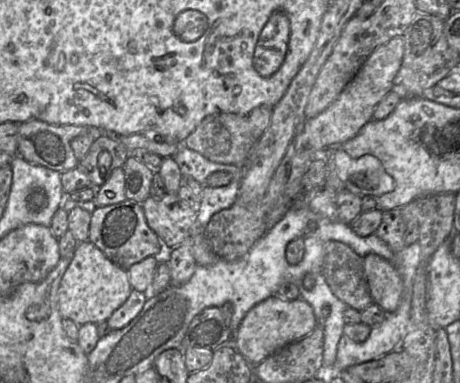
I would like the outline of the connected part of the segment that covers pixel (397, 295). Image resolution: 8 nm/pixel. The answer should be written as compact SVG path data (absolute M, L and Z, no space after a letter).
M373 253L366 255L363 263L373 304L386 313L396 311L403 292L403 280L396 267Z

